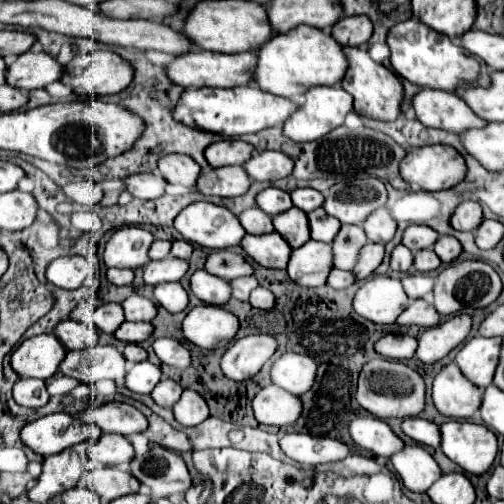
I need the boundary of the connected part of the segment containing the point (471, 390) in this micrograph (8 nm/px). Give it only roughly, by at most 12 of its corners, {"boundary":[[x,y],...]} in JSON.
{"boundary":[[445,366],[433,382],[433,402],[449,418],[471,418],[481,392]]}

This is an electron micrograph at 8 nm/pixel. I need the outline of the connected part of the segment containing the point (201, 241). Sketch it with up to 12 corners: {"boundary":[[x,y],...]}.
{"boundary":[[203,200],[173,226],[205,248],[231,248],[247,234],[233,212]]}

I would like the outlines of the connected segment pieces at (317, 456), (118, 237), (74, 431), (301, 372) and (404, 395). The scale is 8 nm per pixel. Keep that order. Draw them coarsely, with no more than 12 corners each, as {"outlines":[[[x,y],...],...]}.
{"outlines":[[[285,434],[281,450],[295,462],[319,466],[351,450],[333,438]],[[141,226],[113,232],[107,268],[143,268],[153,234]],[[67,412],[29,422],[21,440],[51,456],[93,442],[101,428]],[[283,354],[271,368],[273,384],[295,396],[315,384],[315,360]],[[371,360],[357,402],[373,416],[411,418],[425,382],[397,360]]]}

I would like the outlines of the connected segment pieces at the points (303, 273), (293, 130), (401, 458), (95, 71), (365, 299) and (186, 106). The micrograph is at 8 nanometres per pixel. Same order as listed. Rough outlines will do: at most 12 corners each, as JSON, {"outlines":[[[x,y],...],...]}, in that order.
{"outlines":[[[309,240],[293,250],[289,278],[325,286],[333,270],[331,244]],[[315,86],[283,124],[295,142],[319,140],[345,122],[353,98]],[[421,446],[391,458],[411,492],[427,492],[441,468]],[[109,50],[81,54],[65,66],[75,94],[117,94],[133,66]],[[373,276],[353,308],[375,324],[393,324],[409,306],[401,280]],[[255,86],[187,88],[175,118],[243,136],[281,126],[297,102]]]}

